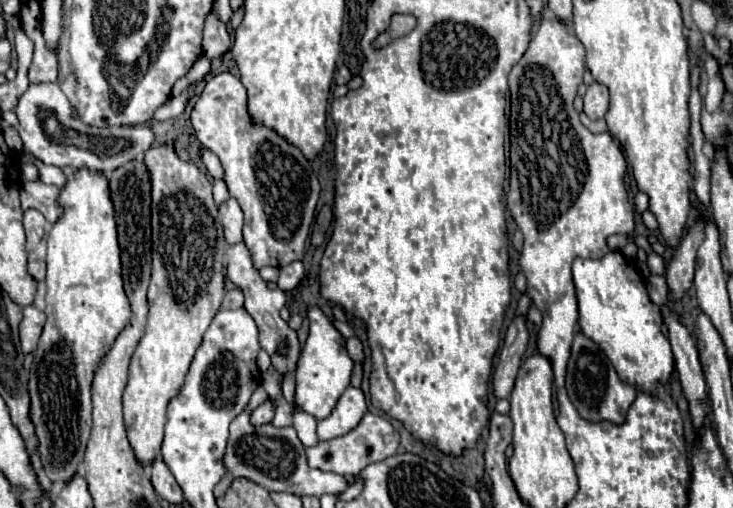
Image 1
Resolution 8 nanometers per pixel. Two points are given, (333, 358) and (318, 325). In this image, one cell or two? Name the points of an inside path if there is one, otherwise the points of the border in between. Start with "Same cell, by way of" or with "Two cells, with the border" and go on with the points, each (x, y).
Same cell, by way of (319, 342)

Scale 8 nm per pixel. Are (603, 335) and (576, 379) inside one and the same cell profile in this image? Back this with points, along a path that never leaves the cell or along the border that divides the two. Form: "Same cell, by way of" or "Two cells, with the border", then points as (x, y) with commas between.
Two cells, with the border (578, 330), (601, 347), (601, 350), (605, 352), (607, 358), (613, 363), (619, 378), (622, 378), (623, 382), (628, 382), (639, 390)

